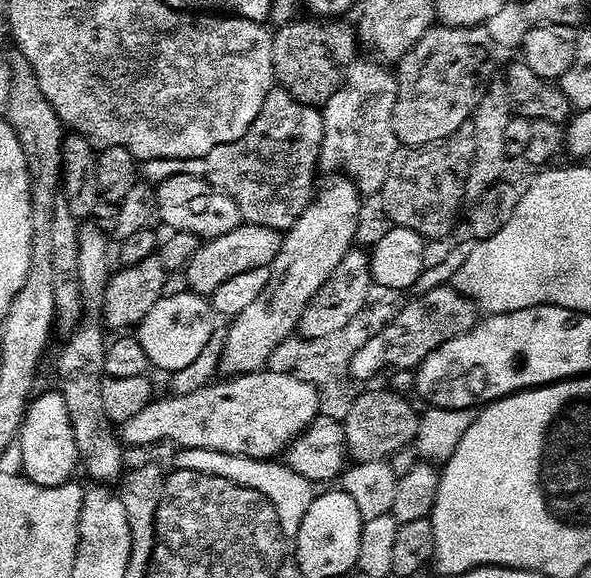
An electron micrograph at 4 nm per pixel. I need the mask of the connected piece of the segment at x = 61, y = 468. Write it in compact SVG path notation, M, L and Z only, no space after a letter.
M51 389L48 395L36 394L30 400L27 414L23 416L23 425L19 429L17 451L23 462L22 474L29 481L42 487L61 487L72 482L71 475L80 466L81 460L77 441L73 437L73 425L69 413L65 413L65 403L58 390Z

